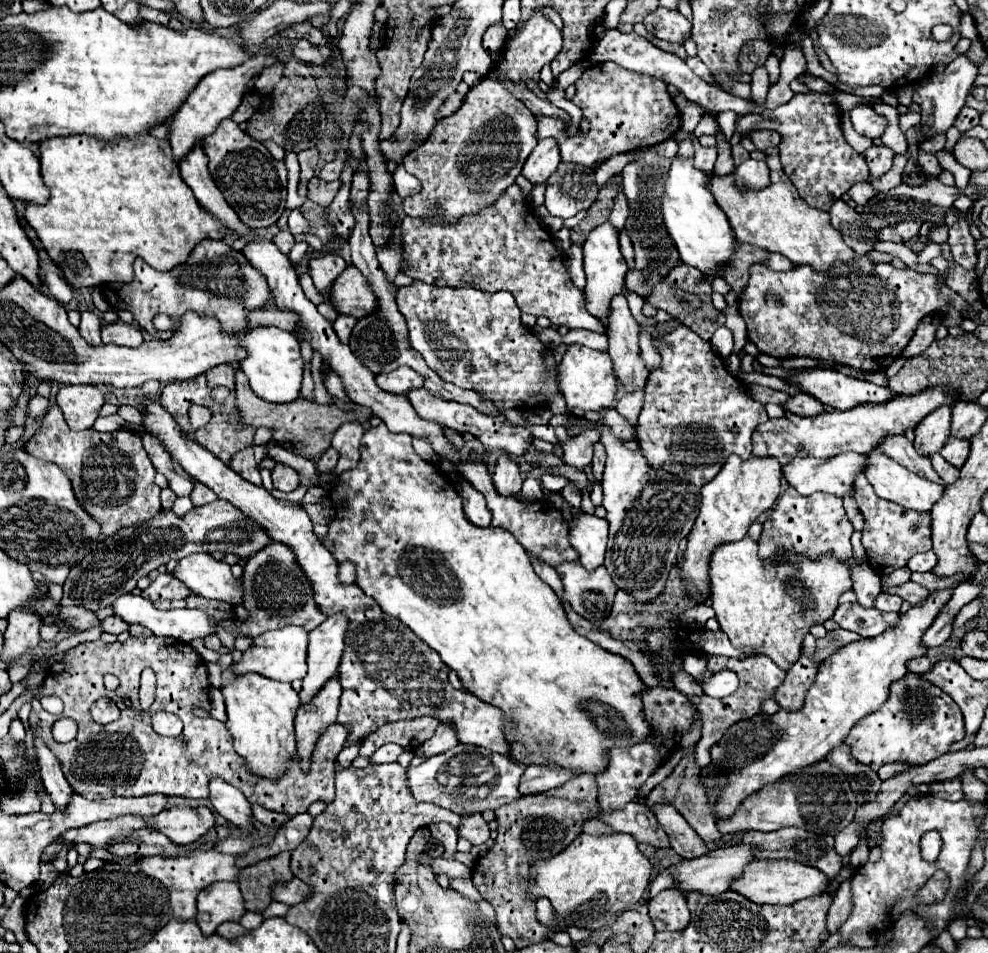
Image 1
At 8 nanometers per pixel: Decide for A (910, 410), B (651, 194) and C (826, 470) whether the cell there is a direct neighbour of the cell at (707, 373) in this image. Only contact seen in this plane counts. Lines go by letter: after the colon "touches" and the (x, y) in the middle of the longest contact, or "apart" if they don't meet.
A: touches (758, 425)
B: touches (634, 293)
C: apart

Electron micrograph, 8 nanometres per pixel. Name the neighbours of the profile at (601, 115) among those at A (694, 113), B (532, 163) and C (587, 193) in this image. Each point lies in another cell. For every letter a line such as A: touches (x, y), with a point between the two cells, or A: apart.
A: touches (681, 119)
B: touches (556, 143)
C: touches (578, 163)

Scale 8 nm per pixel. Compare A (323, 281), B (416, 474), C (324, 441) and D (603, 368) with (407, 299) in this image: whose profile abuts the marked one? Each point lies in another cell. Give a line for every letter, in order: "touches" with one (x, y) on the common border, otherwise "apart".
A: apart
B: apart
C: apart
D: touches (557, 379)

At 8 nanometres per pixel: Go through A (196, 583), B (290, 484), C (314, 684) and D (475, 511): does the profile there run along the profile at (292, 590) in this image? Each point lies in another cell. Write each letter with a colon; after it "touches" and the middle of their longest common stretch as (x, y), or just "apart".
A: touches (243, 593)
B: apart
C: touches (317, 625)
D: apart

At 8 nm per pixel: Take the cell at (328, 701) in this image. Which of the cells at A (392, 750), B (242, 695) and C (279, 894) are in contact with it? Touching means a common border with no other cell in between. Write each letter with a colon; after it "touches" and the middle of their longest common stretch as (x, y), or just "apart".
A: apart
B: touches (294, 730)
C: apart

